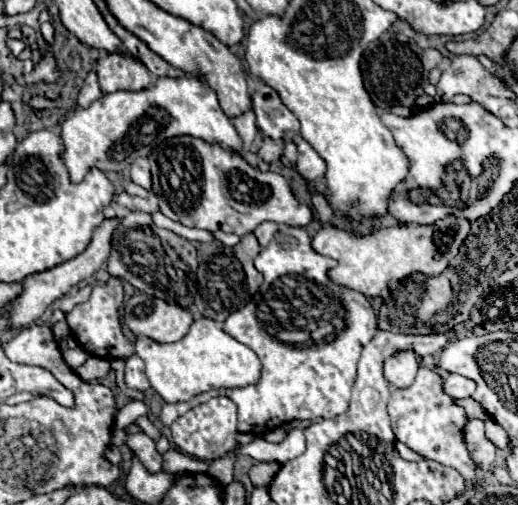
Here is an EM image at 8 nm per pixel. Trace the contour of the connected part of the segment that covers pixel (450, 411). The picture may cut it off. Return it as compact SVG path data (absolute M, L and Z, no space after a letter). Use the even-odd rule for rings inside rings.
M420 367L414 383L404 389L392 389L392 397L388 401L388 415L392 421L392 431L398 441L408 445L412 451L420 453L426 459L438 461L456 469L466 483L476 481L476 463L470 457L470 451L464 441L466 427L466 411L456 405L454 397L448 397L442 389L444 379L432 369Z

